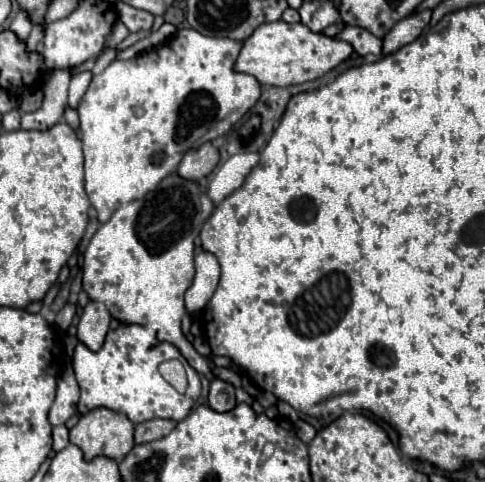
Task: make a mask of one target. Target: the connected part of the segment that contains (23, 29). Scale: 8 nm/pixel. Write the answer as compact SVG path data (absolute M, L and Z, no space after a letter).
M19 11L17 13L17 17L11 21L11 25L9 25L9 29L15 33L15 35L29 35L29 31L31 31L31 21L29 21L29 17L27 17L27 13L25 11Z

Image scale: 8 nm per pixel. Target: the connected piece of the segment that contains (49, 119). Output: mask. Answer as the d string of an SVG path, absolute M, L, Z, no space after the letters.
M65 69L53 71L51 79L43 87L45 99L43 99L41 109L21 115L21 127L23 129L45 131L45 129L51 129L53 125L57 125L59 121L63 121L63 113L67 107L69 79L71 79L69 71L65 71Z

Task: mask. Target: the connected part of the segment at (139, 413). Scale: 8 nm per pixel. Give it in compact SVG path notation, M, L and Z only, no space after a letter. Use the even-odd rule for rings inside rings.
M123 323L117 329L109 329L107 339L99 351L91 351L83 343L79 343L75 347L75 355L73 355L73 369L77 375L77 383L81 387L81 399L77 403L79 415L85 415L97 407L105 407L105 409L127 415L135 425L155 419L155 417L181 421L195 407L195 401L201 393L199 375L185 361L185 357L179 353L179 349L171 343L157 341L153 331L149 331L147 327L135 325L135 323ZM139 331L145 331L149 337L145 337L145 339L137 337L135 333L139 333ZM167 359L179 359L185 365L189 385L183 395L177 393L177 389L171 387L157 371L159 363L163 363Z

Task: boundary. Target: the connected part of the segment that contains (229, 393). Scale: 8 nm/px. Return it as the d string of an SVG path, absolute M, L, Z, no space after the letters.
M215 377L211 381L211 389L209 389L209 405L215 409L215 411L229 411L233 409L233 405L237 405L235 401L235 389L231 383Z

